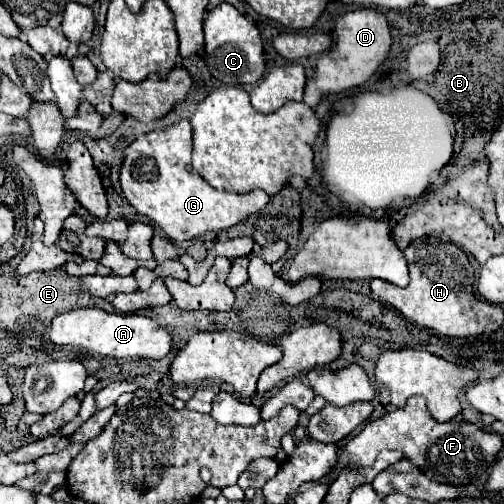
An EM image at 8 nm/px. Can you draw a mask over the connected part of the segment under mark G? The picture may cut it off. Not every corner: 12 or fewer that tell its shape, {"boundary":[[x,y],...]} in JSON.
{"boundary":[[192,125],[140,135],[120,185],[172,241],[262,211],[264,191],[210,187]]}

